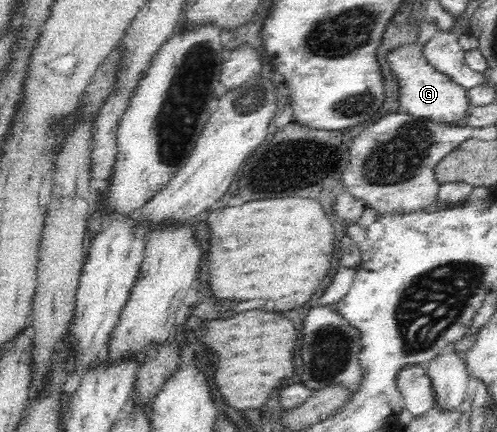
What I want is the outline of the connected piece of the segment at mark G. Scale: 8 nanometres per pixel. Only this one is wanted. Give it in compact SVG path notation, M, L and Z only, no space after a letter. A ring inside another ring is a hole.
M417 40L415 44L401 46L387 56L393 73L401 81L400 106L415 117L427 118L451 127L465 127L471 106L468 90L427 62L423 54L423 44L421 40Z

